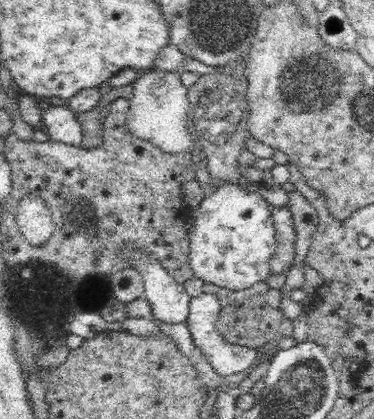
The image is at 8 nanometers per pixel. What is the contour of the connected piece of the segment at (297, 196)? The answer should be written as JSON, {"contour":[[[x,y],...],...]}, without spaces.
{"contour":[[[298,191],[288,193],[287,208],[290,210],[294,229],[296,229],[296,242],[294,242],[296,256],[293,265],[304,265],[310,242],[316,234],[319,215],[316,209]]]}

